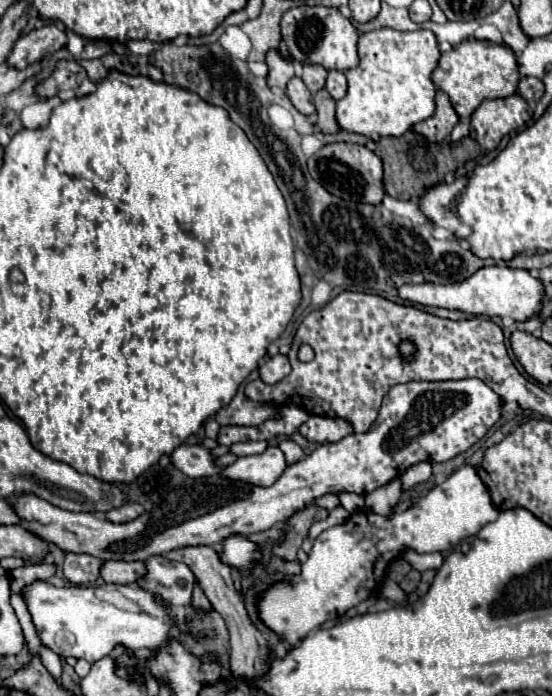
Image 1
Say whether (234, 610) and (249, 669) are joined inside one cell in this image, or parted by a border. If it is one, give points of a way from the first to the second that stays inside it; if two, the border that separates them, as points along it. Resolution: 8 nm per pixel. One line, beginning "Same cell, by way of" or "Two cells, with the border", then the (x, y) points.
Same cell, by way of (249, 663)

